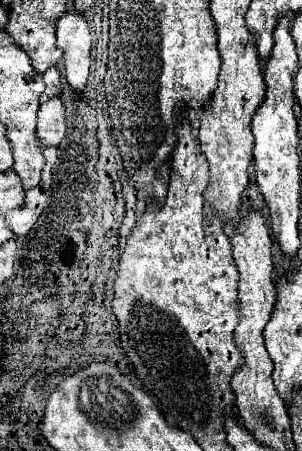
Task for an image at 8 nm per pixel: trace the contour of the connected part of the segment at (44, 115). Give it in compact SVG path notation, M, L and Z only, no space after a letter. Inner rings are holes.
M58 97L46 101L38 109L38 125L36 125L36 137L40 143L40 149L46 147L58 147L66 131L64 123L64 105Z

